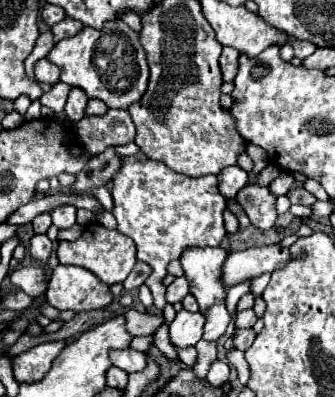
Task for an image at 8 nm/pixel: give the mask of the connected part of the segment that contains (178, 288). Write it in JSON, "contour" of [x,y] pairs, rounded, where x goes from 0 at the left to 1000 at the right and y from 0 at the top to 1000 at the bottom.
{"contour":[[[552,695],[522,700],[522,710],[499,720],[499,761],[504,766],[540,761],[558,741],[564,741],[564,715],[558,715],[558,700]]]}

